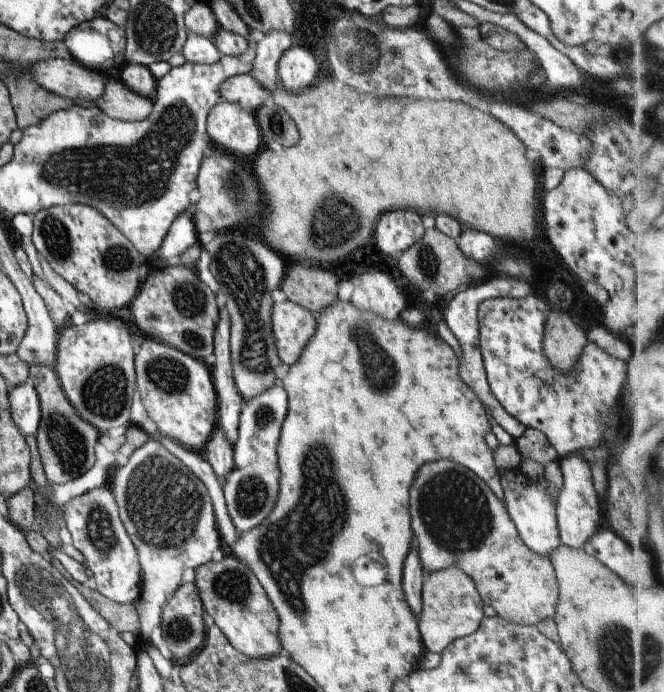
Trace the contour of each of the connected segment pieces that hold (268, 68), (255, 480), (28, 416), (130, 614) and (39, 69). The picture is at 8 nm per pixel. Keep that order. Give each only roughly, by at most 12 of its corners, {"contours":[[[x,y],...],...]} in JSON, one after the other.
{"contours":[[[268,32],[252,45],[248,74],[272,92],[279,84],[278,62],[297,38]],[[280,381],[244,400],[223,480],[239,534],[277,504]],[[27,381],[7,390],[15,427],[35,436],[41,419],[38,393]],[[66,578],[104,620],[121,635],[138,633],[135,604],[121,605],[93,585]],[[74,58],[32,65],[41,87],[73,101],[104,94],[103,72]]]}

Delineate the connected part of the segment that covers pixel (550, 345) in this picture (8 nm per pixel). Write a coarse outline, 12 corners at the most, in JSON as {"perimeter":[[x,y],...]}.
{"perimeter":[[568,310],[548,314],[543,348],[571,371],[588,342]]}

